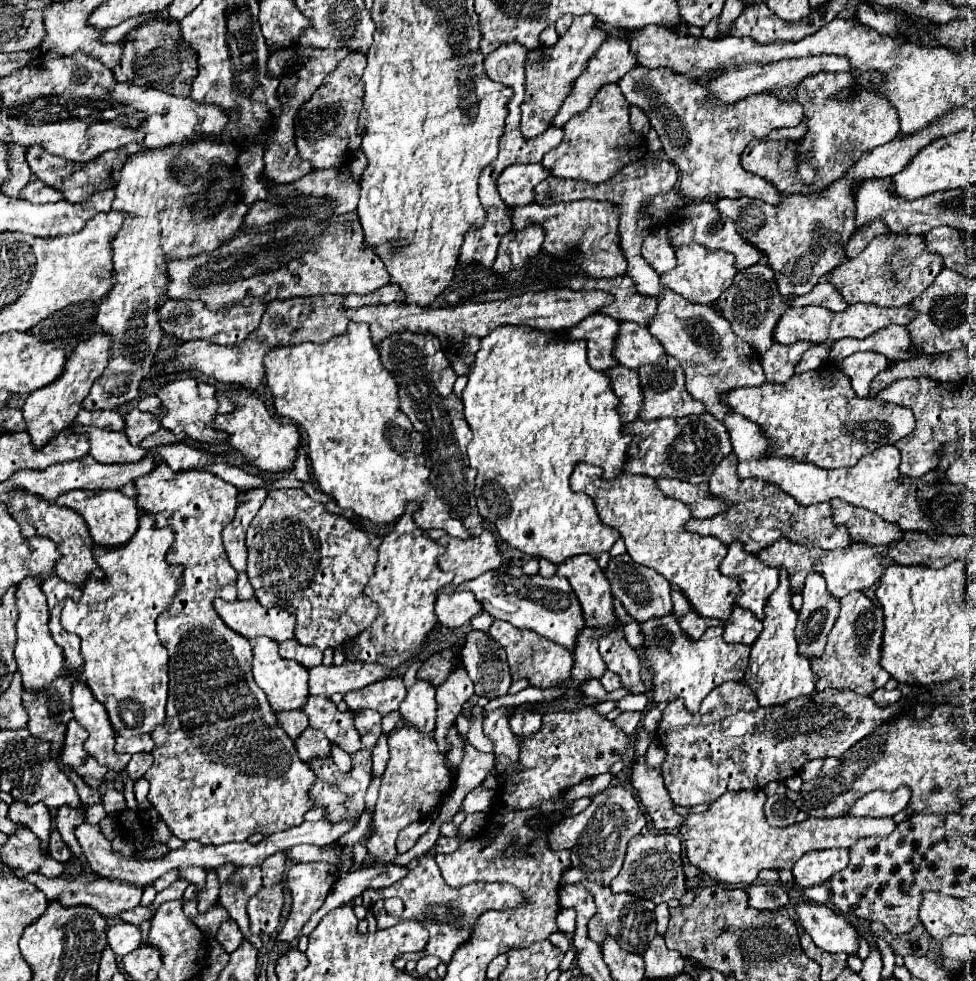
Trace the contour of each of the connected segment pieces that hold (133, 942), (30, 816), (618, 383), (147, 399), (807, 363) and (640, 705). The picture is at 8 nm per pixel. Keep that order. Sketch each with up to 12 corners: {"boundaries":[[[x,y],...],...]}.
{"boundaries":[[[114,923],[108,945],[118,957],[140,947],[140,927]],[[14,801],[8,819],[30,827],[48,849],[52,817],[46,805]],[[610,369],[622,424],[638,419],[644,401],[638,371]],[[144,395],[138,403],[142,411],[160,409],[160,399],[156,395]],[[812,345],[794,367],[796,373],[818,369],[826,361],[828,345]],[[645,694],[628,695],[618,701],[622,711],[644,711]]]}

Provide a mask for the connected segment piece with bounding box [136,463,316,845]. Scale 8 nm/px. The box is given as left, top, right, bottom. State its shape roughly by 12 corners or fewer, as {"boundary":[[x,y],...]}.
{"boundary":[[158,465],[182,589],[148,801],[182,841],[302,823],[316,781],[252,677],[222,529],[238,489]]}

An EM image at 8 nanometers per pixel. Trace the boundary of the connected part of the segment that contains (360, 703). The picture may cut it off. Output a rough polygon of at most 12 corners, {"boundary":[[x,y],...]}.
{"boundary":[[398,669],[374,685],[350,691],[350,711],[374,709],[380,715],[396,711],[406,697]]}

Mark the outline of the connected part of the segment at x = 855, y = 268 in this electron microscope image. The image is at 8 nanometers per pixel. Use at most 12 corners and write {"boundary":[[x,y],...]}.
{"boundary":[[884,233],[826,279],[848,305],[904,307],[942,255]]}

